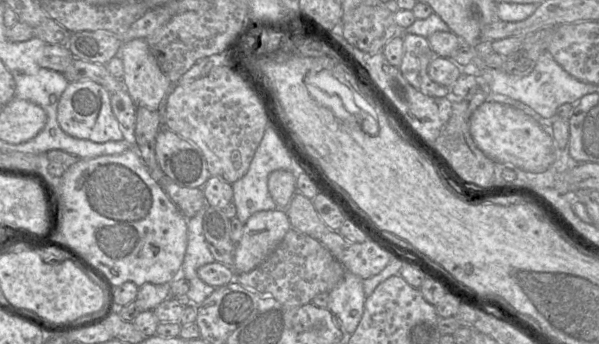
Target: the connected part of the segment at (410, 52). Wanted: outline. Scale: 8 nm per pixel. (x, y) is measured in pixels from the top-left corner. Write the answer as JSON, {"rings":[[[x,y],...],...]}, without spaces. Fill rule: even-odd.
{"rings":[[[403,33],[404,52],[399,70],[403,77],[421,93],[433,97],[450,97],[450,88],[433,81],[428,75],[428,65],[434,58],[428,39],[416,34]]]}

